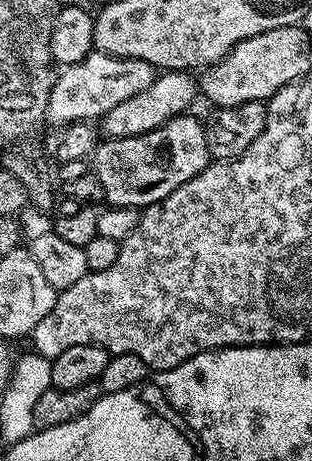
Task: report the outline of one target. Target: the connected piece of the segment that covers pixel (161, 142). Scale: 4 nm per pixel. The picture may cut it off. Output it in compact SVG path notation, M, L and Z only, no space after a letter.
M191 115L175 116L169 122L157 126L157 130L149 130L149 134L116 140L104 139L96 147L93 171L97 178L101 178L108 205L145 209L150 204L161 202L173 194L177 186L189 182L189 178L207 168L211 155L205 146L204 121Z

